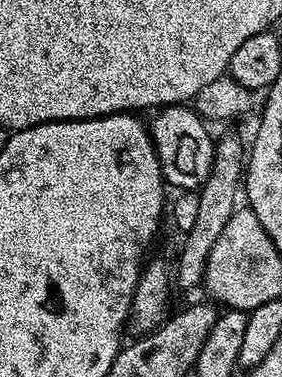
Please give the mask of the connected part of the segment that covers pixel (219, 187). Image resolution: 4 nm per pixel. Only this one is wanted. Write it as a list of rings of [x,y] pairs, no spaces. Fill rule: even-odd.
[[[226,133],[214,142],[214,158],[212,171],[208,171],[208,179],[197,190],[200,203],[196,206],[196,219],[190,229],[185,230],[182,250],[178,253],[178,262],[172,265],[172,281],[182,289],[199,288],[202,276],[208,263],[208,255],[212,255],[212,246],[220,237],[220,231],[232,219],[234,210],[240,205],[240,190],[244,185],[244,145],[234,133]],[[239,197],[239,201],[238,201]]]

